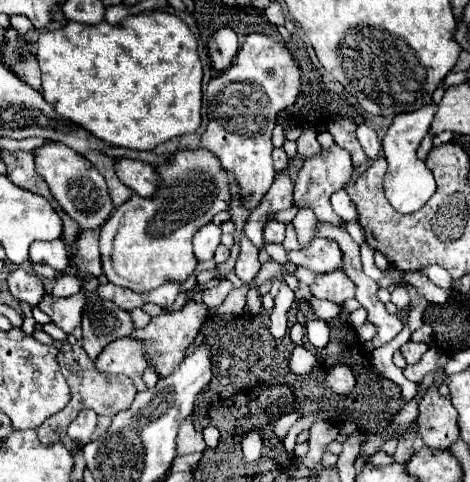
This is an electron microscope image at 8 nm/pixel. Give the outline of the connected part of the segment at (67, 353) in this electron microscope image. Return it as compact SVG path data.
M63 344L59 354L57 354L57 362L61 366L61 372L69 384L69 390L71 390L71 400L69 404L49 416L39 428L37 428L37 436L43 444L51 444L51 442L57 442L65 436L67 432L67 426L71 424L71 420L85 408L91 408L95 410L99 416L115 416L117 412L129 408L129 404L133 402L133 398L137 396L137 388L133 384L133 380L129 380L129 376L117 376L117 374L107 374L107 372L97 372L95 364L89 360L89 356L85 354L85 350L77 344Z

